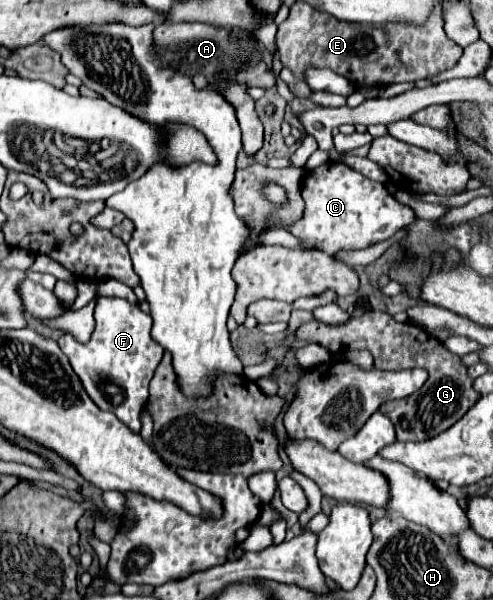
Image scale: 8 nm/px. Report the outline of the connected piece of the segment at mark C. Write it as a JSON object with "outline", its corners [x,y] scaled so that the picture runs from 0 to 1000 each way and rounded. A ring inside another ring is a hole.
{"outline":[[[663,268],[651,278],[623,285],[611,298],[611,325],[619,348],[606,368],[594,368],[582,378],[562,362],[542,362],[542,375],[550,382],[586,385],[611,402],[615,412],[655,418],[675,432],[688,418],[744,415],[781,402],[842,365],[838,348],[813,342],[777,305],[753,302],[688,268]]]}

